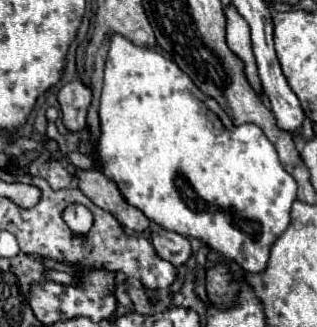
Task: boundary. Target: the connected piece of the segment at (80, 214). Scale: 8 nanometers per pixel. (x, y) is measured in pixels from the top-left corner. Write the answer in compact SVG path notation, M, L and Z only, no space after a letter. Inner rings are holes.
M71 206L71 208L67 210L67 214L63 214L67 226L71 228L71 232L75 236L87 234L93 226L93 214L85 206ZM71 208L73 208L73 212L71 212Z

